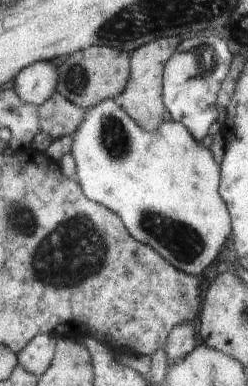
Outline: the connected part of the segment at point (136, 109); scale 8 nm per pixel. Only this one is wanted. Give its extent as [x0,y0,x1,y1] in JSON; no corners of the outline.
[121,36,182,130]

